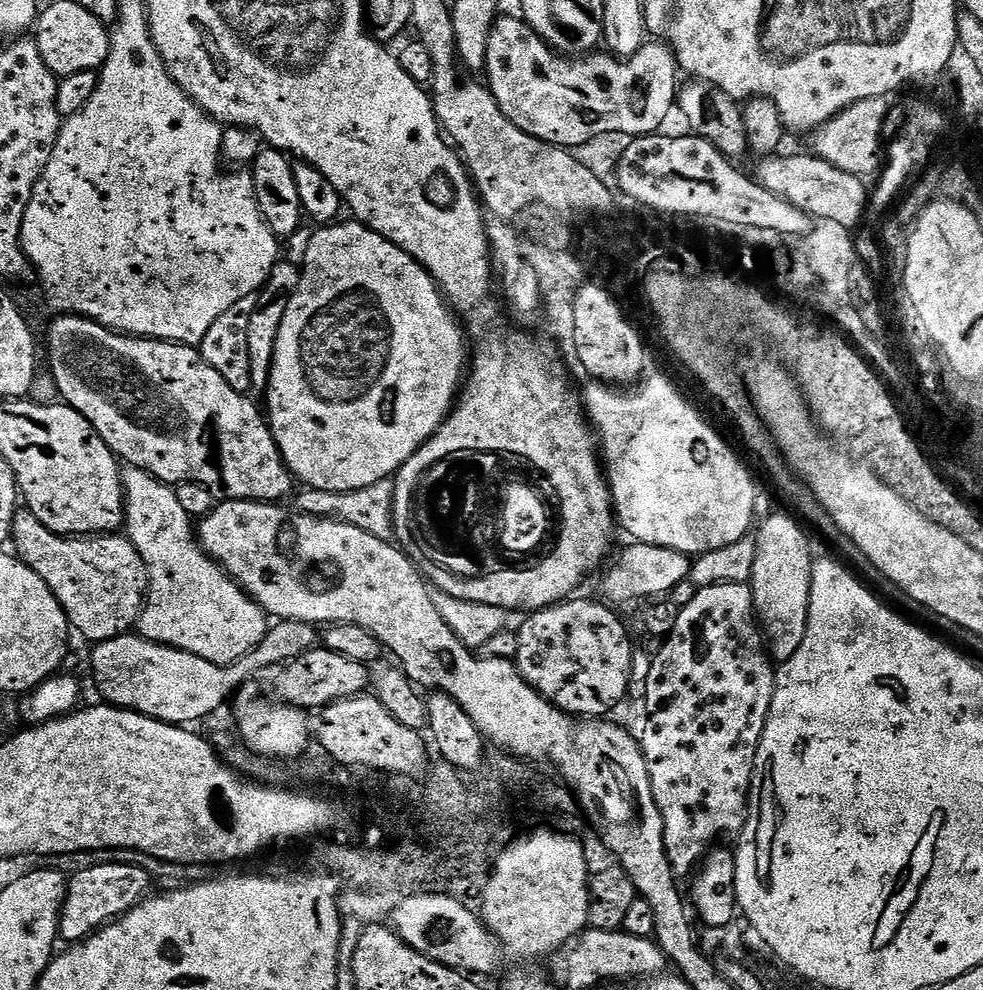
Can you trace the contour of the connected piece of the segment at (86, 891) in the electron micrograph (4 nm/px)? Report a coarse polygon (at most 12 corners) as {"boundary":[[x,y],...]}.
{"boundary":[[96,864],[69,877],[59,937],[81,943],[150,893],[149,872]]}

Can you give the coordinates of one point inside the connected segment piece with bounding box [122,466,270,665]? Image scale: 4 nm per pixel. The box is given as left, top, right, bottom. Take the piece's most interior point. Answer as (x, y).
(193, 605)

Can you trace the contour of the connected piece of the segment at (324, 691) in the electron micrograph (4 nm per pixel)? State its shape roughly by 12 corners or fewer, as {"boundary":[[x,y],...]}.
{"boundary":[[320,646],[268,667],[279,703],[318,710],[363,695],[367,665]]}

